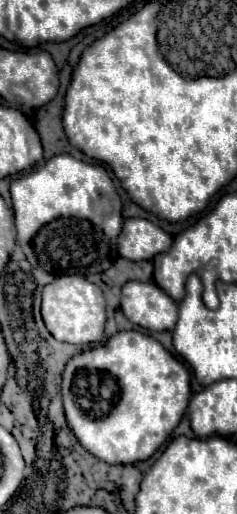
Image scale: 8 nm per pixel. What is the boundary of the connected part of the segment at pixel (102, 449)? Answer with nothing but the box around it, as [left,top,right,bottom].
[62,330,190,464]

